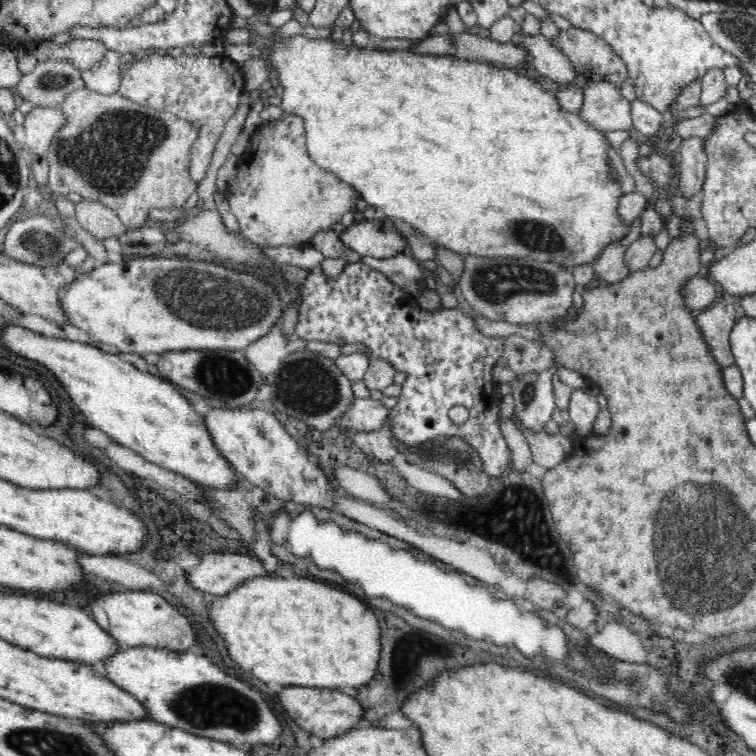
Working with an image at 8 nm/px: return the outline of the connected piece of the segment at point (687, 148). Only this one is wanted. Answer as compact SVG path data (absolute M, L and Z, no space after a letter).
M691 136L680 139L678 156L678 190L686 198L703 191L708 157L703 138Z

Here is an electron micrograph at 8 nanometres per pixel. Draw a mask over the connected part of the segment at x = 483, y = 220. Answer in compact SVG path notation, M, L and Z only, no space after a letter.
M304 34L282 36L282 40L272 41L268 55L272 68L278 72L280 88L283 88L281 108L287 114L297 113L303 117L306 144L313 161L352 186L368 205L382 208L387 218L410 223L432 242L460 256L514 257L556 263L560 267L578 266L592 262L604 246L619 241L628 230L616 212L622 192L608 166L602 130L590 125L579 112L566 112L554 95L540 88L534 77L528 78L512 69L492 66L484 61L468 61L450 55L417 54L409 50L373 50L370 46L358 48L354 43L347 48L343 42L337 44L332 37L311 40Z

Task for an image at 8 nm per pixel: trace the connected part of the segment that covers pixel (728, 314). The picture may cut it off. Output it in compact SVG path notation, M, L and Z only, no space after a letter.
M727 301L716 302L697 312L694 318L695 326L706 343L711 358L722 367L734 365L727 334L736 320L736 308L733 302Z

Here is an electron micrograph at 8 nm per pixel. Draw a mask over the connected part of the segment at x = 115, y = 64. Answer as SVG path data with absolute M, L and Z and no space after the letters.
M109 50L103 59L91 69L81 71L83 88L103 95L119 92L119 81L122 80L122 53Z

